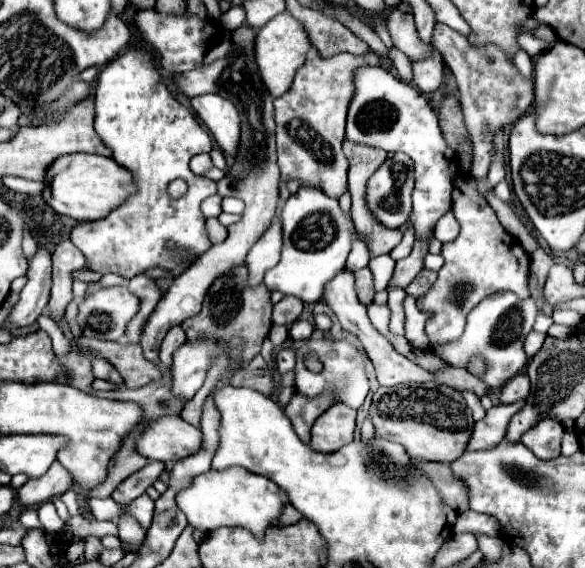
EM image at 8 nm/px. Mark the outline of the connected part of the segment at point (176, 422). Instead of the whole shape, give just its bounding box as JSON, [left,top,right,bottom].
[136,415,200,461]

